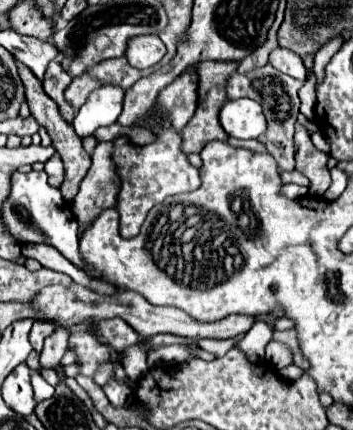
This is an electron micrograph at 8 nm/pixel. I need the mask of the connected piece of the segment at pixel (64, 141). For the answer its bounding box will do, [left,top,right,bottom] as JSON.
[16,60,90,200]

